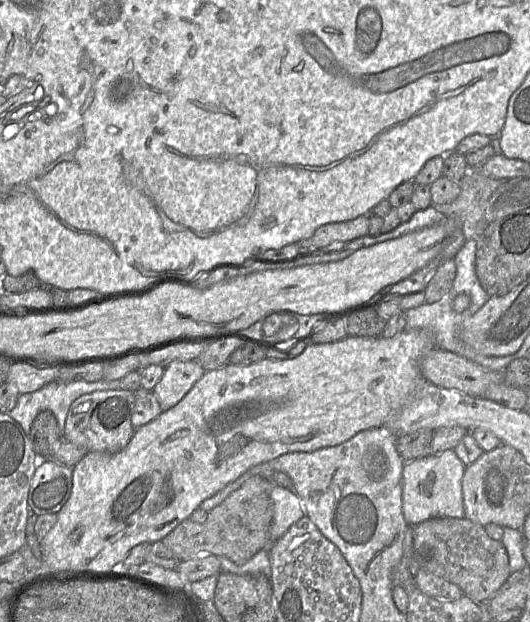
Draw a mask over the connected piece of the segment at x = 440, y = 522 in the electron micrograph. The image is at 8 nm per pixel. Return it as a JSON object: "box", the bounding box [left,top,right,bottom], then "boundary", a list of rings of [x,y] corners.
{"box":[411,518,511,603],"boundary":[[[432,518],[411,526],[413,562],[424,569],[457,585],[477,603],[488,602],[511,575],[507,551],[501,541],[493,540],[483,526],[466,518]]]}

